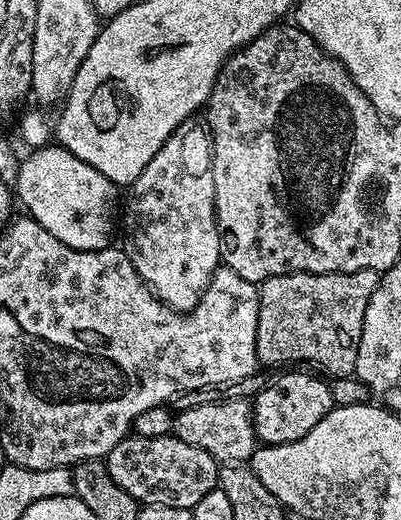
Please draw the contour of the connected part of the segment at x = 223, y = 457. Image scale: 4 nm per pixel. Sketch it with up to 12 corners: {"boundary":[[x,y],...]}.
{"boundary":[[210,401],[174,418],[173,434],[219,463],[259,448],[252,405]]}

